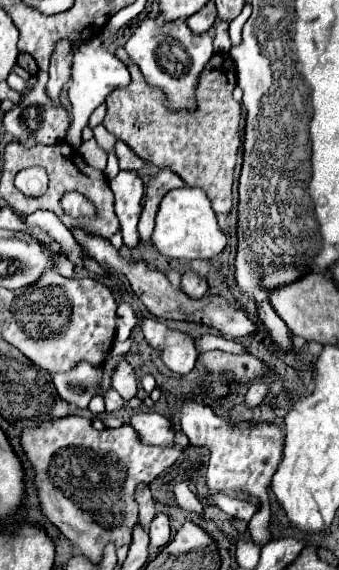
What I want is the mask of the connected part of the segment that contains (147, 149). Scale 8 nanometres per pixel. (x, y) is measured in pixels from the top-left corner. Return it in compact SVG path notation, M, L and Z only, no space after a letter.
M117 47L115 55L129 67L131 83L117 89L107 99L107 115L103 119L105 129L117 139L125 141L135 155L161 169L173 169L187 187L201 187L207 191L217 215L229 215L233 209L233 181L235 163L239 151L239 121L241 103L233 101L231 91L235 87L235 65L227 53L215 53L201 73L203 81L203 105L197 111L167 111L161 105L161 93L151 89L143 73L129 61L123 47Z

